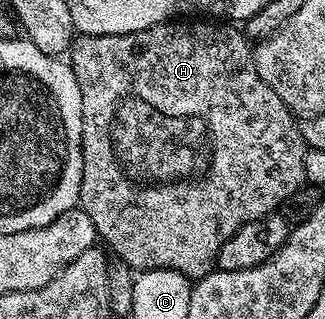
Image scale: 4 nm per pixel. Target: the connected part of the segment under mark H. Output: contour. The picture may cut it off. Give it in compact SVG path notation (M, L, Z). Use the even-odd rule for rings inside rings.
M171 20L156 24L152 28L144 28L140 32L128 32L127 34L78 34L73 39L68 51L68 61L74 70L76 80L80 84L80 96L82 97L82 183L80 184L80 209L92 220L95 235L111 251L114 249L118 253L115 254L117 261L127 262L130 269L135 272L143 270L175 270L184 275L185 278L197 280L215 269L220 248L224 244L224 240L228 240L228 236L232 236L232 232L239 230L246 222L251 222L257 218L264 218L267 214L275 213L281 207L282 202L288 200L288 196L292 196L292 192L296 192L304 185L306 182L306 177L304 176L304 156L308 147L302 138L299 123L294 123L297 122L295 115L291 114L290 109L284 104L284 100L280 100L280 96L276 96L276 92L272 92L272 88L268 88L268 84L264 84L264 80L260 80L260 72L256 72L256 64L254 63L254 51L245 33L237 25L227 24L222 20L190 20L187 22L190 22L187 26L177 26L179 23Z

